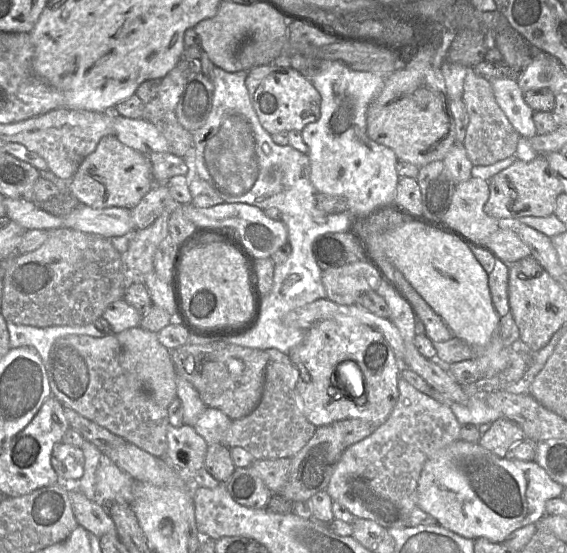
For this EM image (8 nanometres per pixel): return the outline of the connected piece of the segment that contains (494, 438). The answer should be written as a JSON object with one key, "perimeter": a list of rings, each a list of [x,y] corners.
{"perimeter":[[[499,418],[491,423],[478,443],[495,455],[505,457],[509,448],[524,438],[525,433],[517,422],[508,418]]]}

